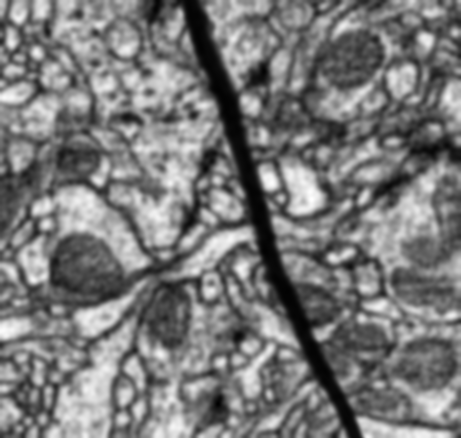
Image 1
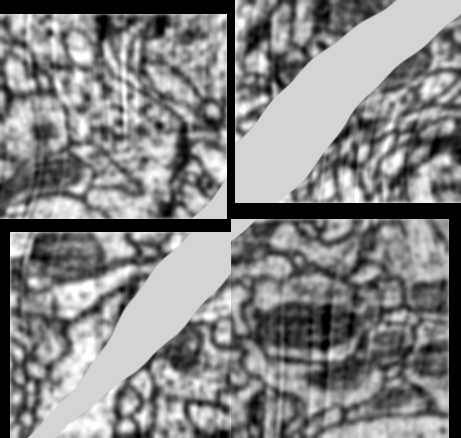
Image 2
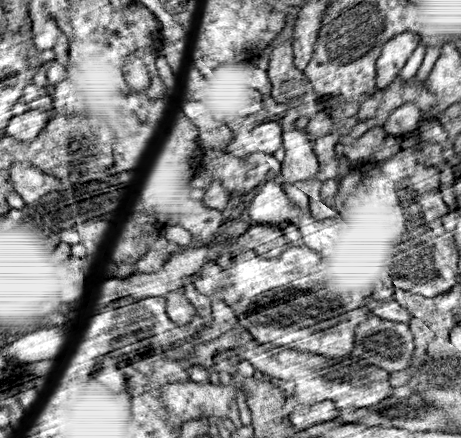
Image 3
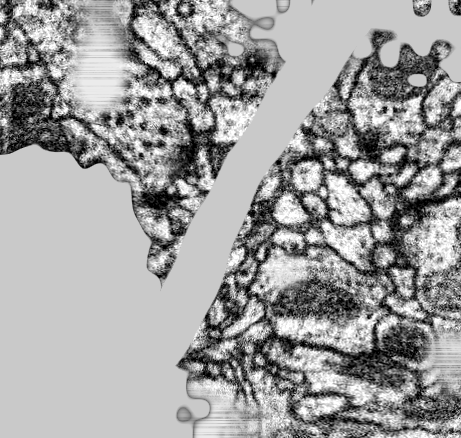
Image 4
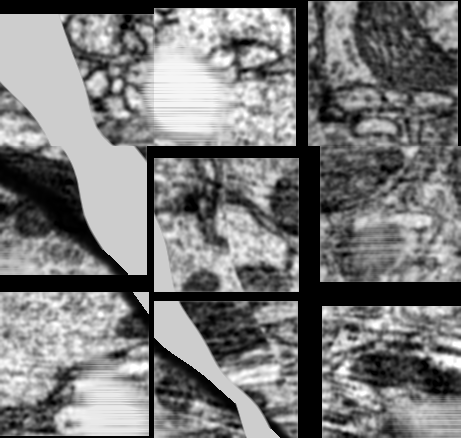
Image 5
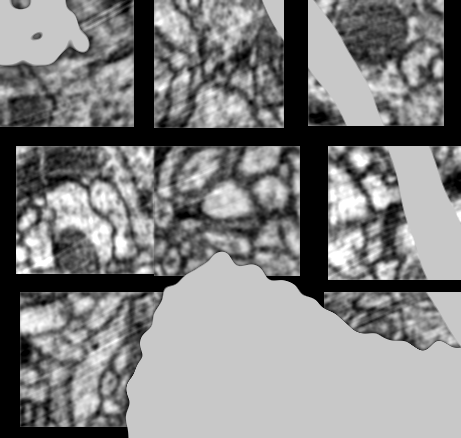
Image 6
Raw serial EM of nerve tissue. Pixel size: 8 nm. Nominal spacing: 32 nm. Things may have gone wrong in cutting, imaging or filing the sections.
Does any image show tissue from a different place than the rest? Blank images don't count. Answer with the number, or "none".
5

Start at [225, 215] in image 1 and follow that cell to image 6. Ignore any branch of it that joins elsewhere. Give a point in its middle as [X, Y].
[163, 214]

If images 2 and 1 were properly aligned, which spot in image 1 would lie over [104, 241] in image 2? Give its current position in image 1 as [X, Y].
[118, 253]

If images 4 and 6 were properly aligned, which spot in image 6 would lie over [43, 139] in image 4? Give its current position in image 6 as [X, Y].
[75, 154]

